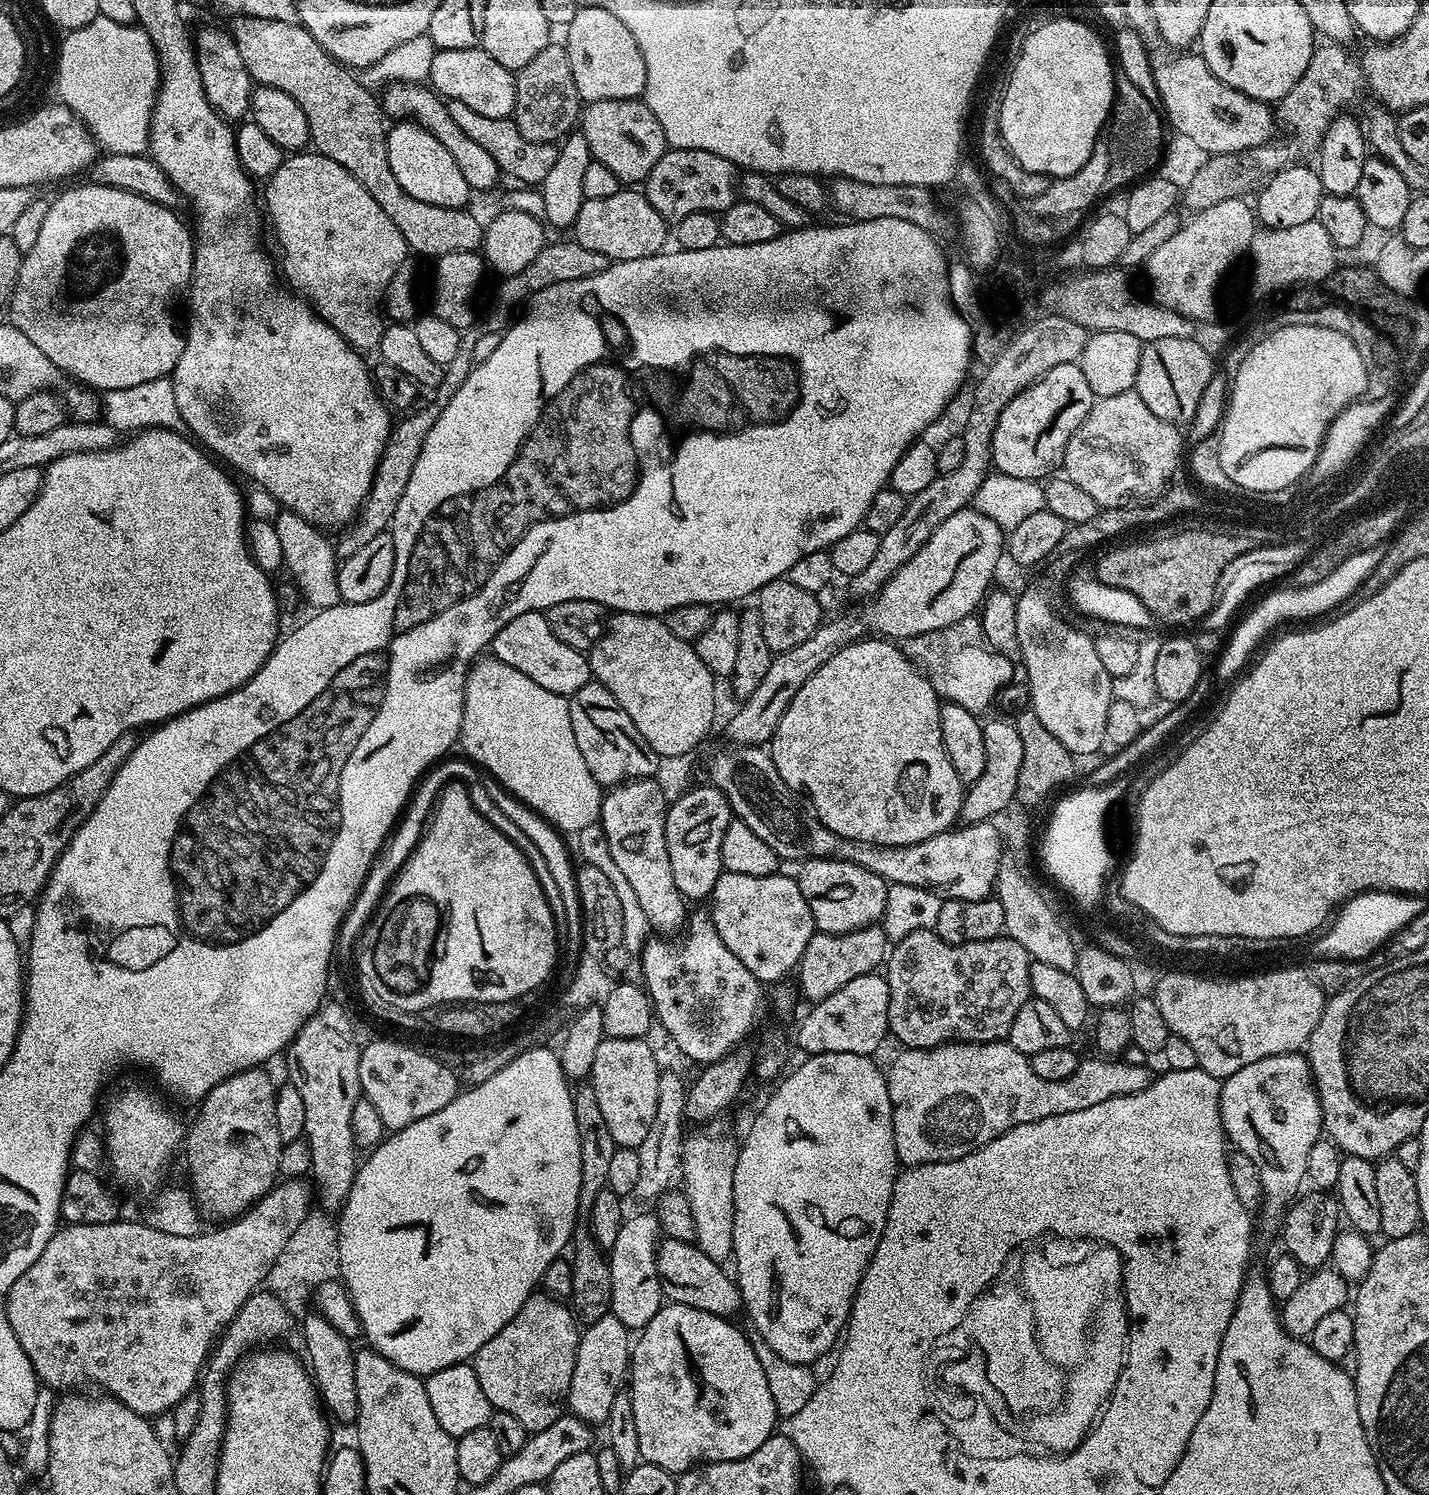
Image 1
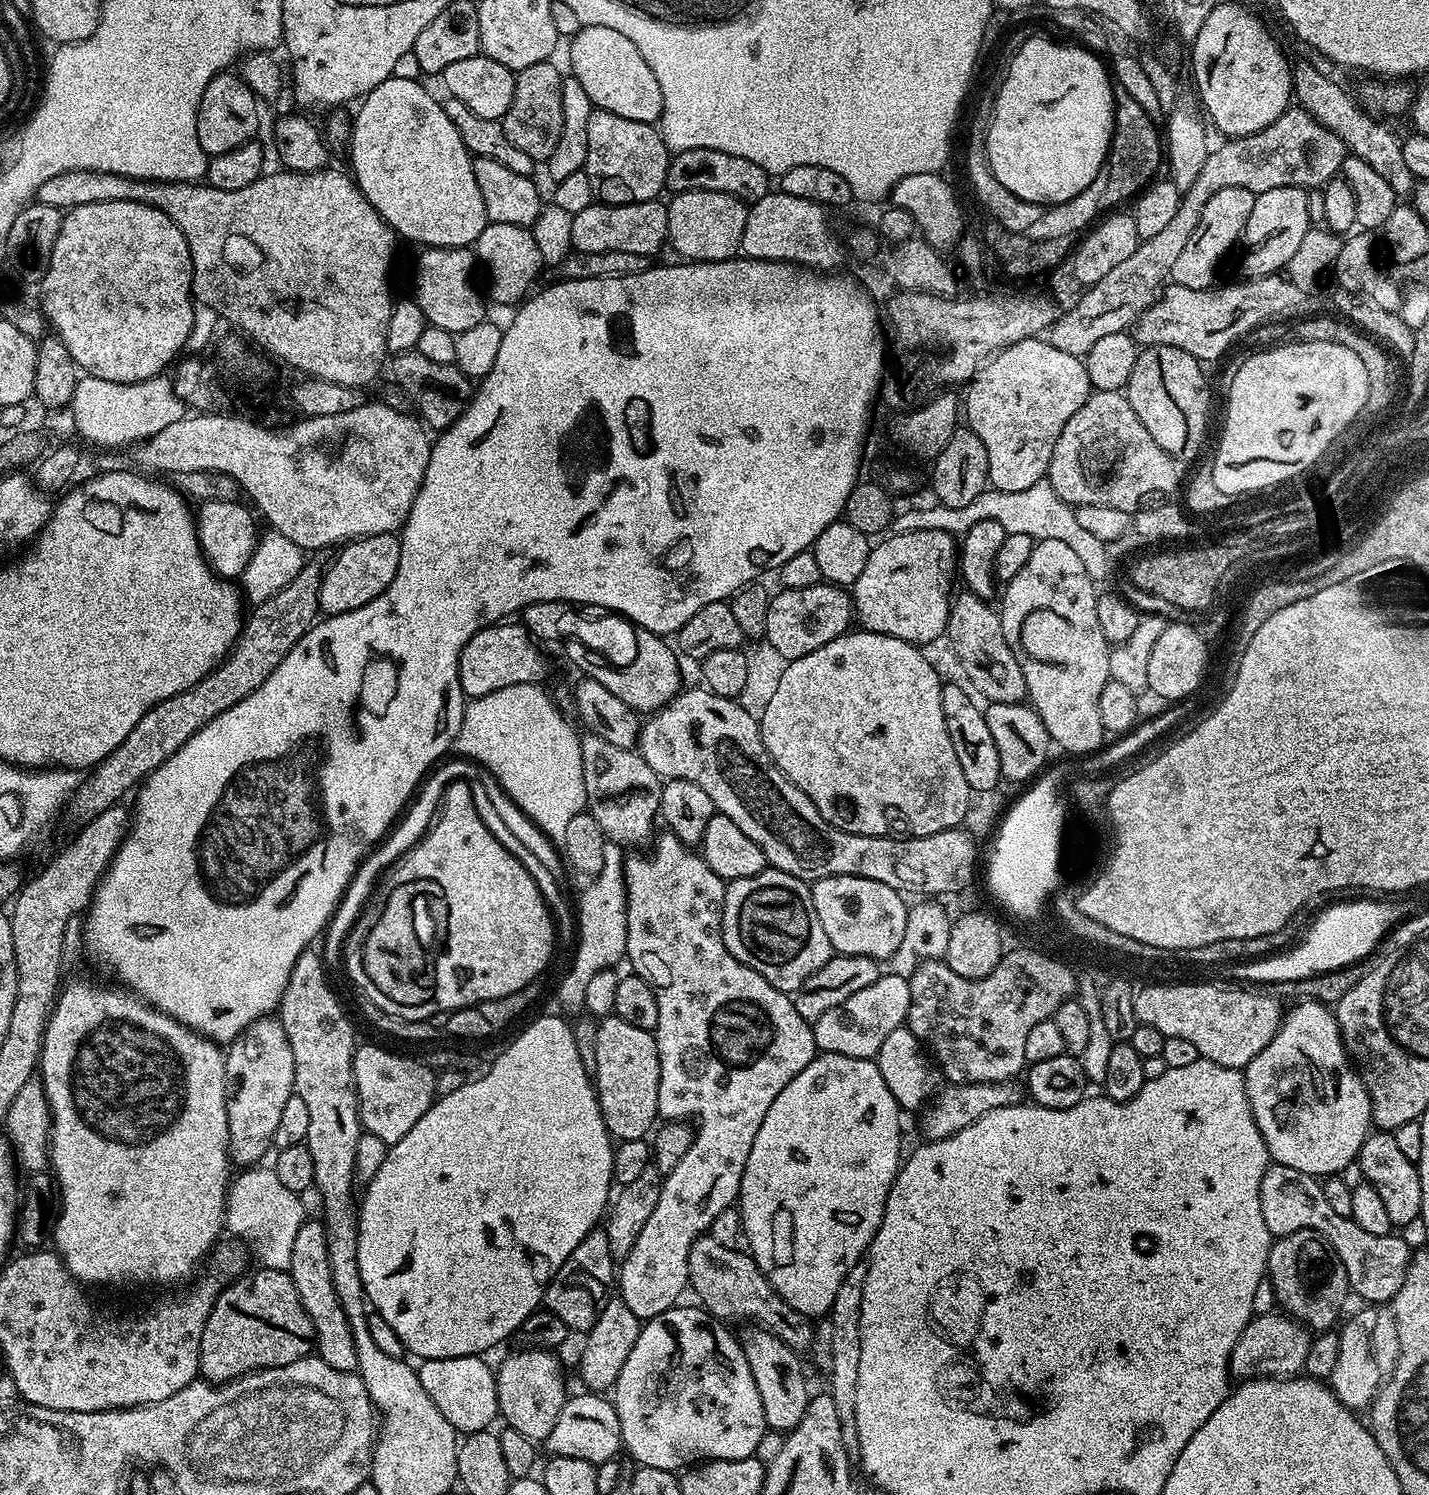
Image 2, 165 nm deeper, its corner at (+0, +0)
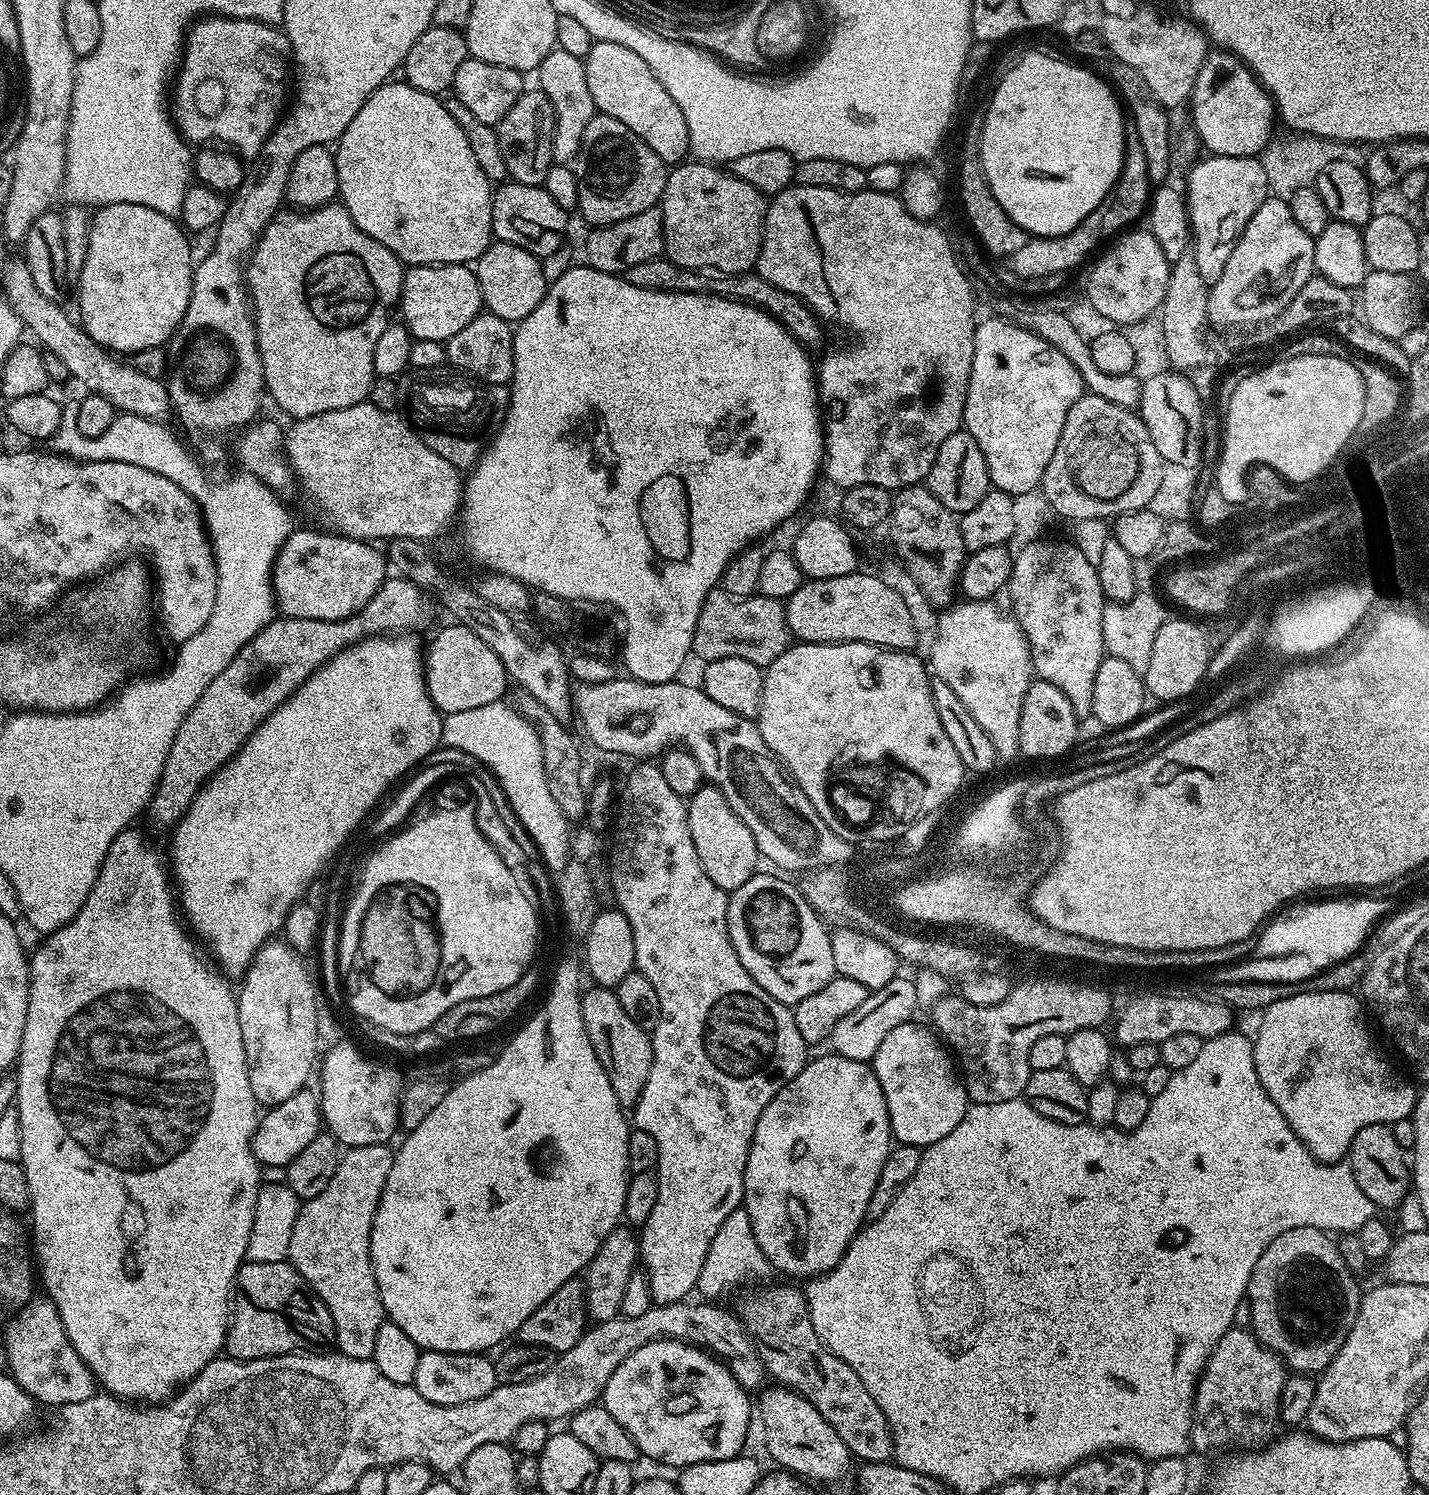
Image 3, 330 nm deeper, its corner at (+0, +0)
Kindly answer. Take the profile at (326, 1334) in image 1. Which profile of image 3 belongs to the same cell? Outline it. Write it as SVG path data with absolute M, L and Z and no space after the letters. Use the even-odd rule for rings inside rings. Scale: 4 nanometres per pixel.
M388 1144L349 1148L341 1155L334 1178L318 1198L310 1198L300 1205L298 1218L294 1218L294 1230L290 1233L288 1260L302 1274L302 1278L318 1294L320 1301L330 1310L336 1335L335 1351L346 1358L370 1360L374 1354L374 1342L378 1338L378 1326L386 1322L382 1298L378 1294L378 1282L374 1278L374 1266L370 1254L370 1234L394 1152Z

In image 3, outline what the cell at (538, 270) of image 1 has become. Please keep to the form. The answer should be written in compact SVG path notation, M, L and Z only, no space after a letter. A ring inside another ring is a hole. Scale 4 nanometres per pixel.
M662 255L650 262L642 262L626 273L626 279L634 286L642 286L646 290L662 290L663 292L709 292L712 296L727 296L730 300L740 300L743 304L752 304L768 312L783 326L792 337L803 344L805 349L813 350L820 344L820 327L822 321L816 311L800 296L790 294L786 290L778 290L774 282L766 282L755 270L739 274L725 274L722 270L714 270L714 266L687 268L670 262Z

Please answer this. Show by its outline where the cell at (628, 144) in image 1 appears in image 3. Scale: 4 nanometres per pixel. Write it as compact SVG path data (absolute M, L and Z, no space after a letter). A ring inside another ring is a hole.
M598 114L594 118L590 118L590 126L586 126L586 134L582 134L582 146L578 150L574 161L574 171L576 177L580 179L578 182L578 202L576 203L578 216L581 216L588 223L588 226L599 226L622 222L622 218L634 218L634 214L642 214L642 210L650 210L657 207L662 194L666 190L670 168L669 165L662 162L662 158L658 158L658 154L654 154L654 150L650 150L650 146L646 146L646 142L642 142L642 138L638 138L638 134L634 134L634 130L630 130L630 126L622 126L622 122L618 122L618 118L610 118L609 116Z

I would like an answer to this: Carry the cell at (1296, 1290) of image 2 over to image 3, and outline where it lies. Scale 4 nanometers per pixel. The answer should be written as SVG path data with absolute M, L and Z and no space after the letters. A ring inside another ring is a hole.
M1310 1226L1286 1230L1262 1250L1262 1258L1258 1258L1254 1274L1250 1274L1246 1297L1252 1319L1250 1331L1293 1373L1321 1374L1346 1342L1346 1336L1358 1317L1362 1288L1356 1284L1359 1284L1357 1277L1346 1266L1342 1254L1338 1254L1338 1246L1329 1233Z

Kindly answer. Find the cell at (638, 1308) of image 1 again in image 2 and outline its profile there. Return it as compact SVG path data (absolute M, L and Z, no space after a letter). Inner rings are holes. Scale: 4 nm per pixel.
M667 830L661 832L661 836L659 833L651 841L650 847L647 849L649 852L645 856L628 854L622 860L624 886L628 890L628 909L626 910L628 951L626 960L627 963L632 963L631 971L635 975L641 976L650 986L650 990L654 990L654 994L658 998L658 1026L654 1033L658 1046L658 1058L660 1059L658 1113L668 1122L695 1122L696 1125L690 1150L686 1150L686 1154L682 1154L682 1162L678 1162L678 1166L674 1166L674 1170L663 1177L658 1194L658 1206L654 1206L654 1214L650 1214L646 1226L642 1226L642 1234L638 1234L638 1242L634 1242L634 1248L630 1250L630 1254L618 1268L619 1299L624 1300L626 1306L630 1306L630 1310L642 1322L653 1320L655 1316L662 1314L667 1308L677 1307L679 1300L676 1299L683 1294L684 1288L686 1292L689 1287L688 1255L690 1254L690 1246L695 1242L697 1236L703 1236L711 1229L714 1218L718 1218L718 1214L722 1214L722 1210L733 1207L737 1203L742 1174L746 1170L746 1158L750 1158L750 1146L754 1146L754 1138L758 1135L758 1126L762 1126L762 1118L766 1118L766 1110L770 1110L774 1098L778 1098L778 1094L782 1094L782 1090L786 1090L789 1082L799 1072L806 1070L806 1066L810 1066L810 1062L818 1054L816 1039L812 1033L812 1024L798 1014L793 997L787 992L779 992L777 988L770 986L770 982L766 982L766 978L762 978L762 974L758 974L750 966L738 962L738 958L734 958L734 954L730 954L724 936L720 932L726 882L722 878L718 878L718 874L714 874L714 870L710 870L710 866L699 851L683 844L672 832Z

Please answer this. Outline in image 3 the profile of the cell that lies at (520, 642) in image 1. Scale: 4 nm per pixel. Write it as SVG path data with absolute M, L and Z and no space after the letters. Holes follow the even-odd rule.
M449 622L429 644L426 644L424 657L424 685L428 687L428 697L433 706L442 714L457 712L458 710L475 710L477 706L490 706L490 702L504 700L504 691L510 688L508 671L502 666L502 658L474 634L474 630L466 630L466 626Z

